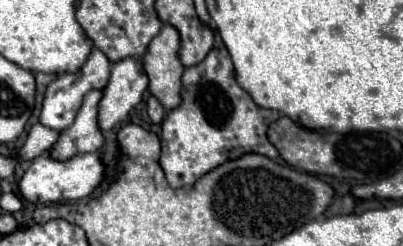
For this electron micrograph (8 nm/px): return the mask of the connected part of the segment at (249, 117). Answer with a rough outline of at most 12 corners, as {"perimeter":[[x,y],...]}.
{"perimeter":[[213,50],[161,132],[173,188],[243,154],[273,160],[263,108]]}

